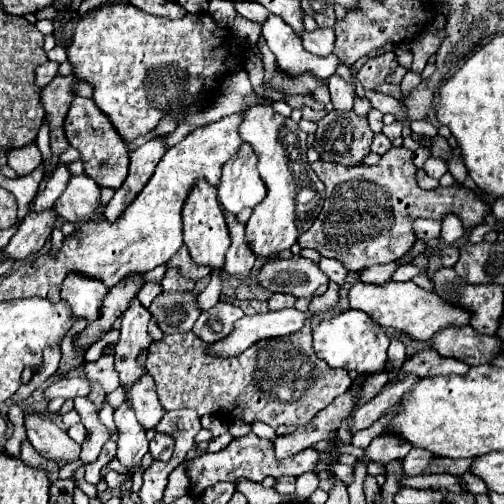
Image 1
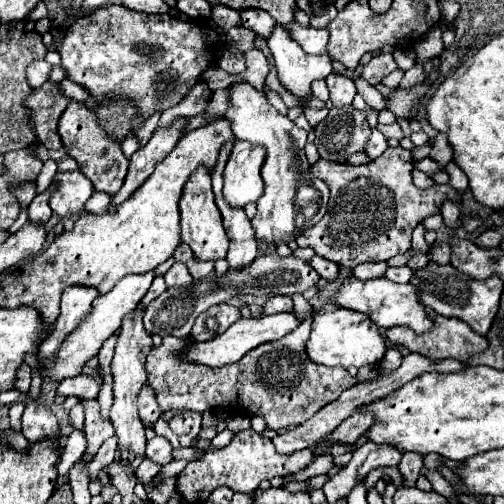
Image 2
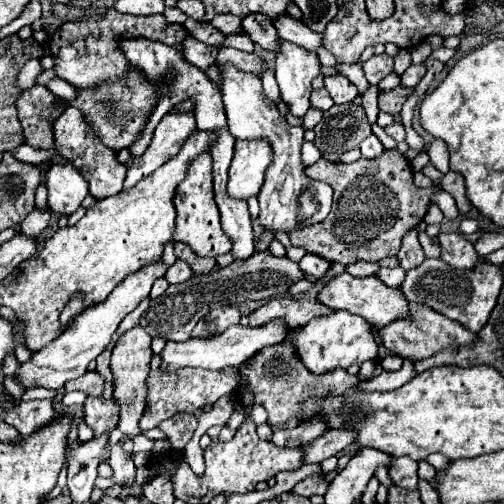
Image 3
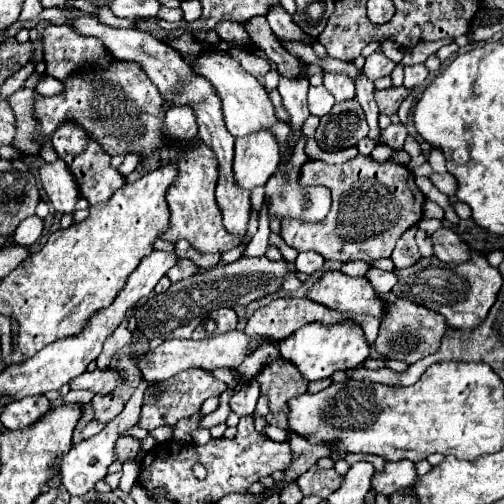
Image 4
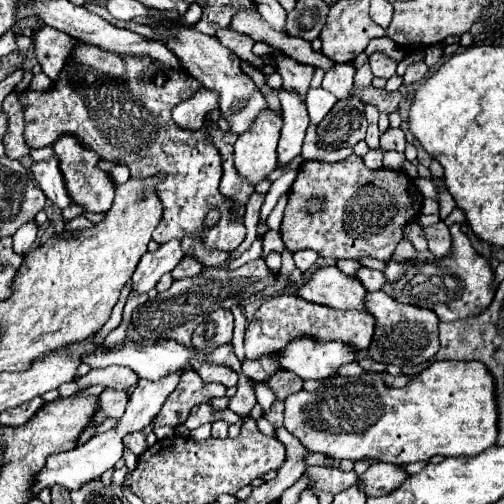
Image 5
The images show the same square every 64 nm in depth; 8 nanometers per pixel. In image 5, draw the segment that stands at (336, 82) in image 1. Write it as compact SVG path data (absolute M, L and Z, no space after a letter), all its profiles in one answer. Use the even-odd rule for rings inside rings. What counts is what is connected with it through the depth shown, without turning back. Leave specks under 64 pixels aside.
M336 64L336 68L332 68L324 76L322 88L332 92L336 98L348 98L348 96L352 96L354 74L356 74L356 68L352 64Z

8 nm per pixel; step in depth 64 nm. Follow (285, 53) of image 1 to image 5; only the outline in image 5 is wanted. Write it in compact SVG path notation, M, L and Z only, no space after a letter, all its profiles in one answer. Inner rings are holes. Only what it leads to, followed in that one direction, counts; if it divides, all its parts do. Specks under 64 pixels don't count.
M286 88L278 90L278 98L282 104L282 116L284 126L278 142L278 162L288 164L294 156L302 150L302 140L308 128L308 110L302 96L296 96L296 92L288 92Z

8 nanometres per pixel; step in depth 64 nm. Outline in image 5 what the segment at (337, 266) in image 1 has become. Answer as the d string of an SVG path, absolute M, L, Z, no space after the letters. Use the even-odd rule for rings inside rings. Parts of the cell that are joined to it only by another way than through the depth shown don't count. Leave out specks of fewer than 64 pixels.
M300 250L300 252L294 252L294 262L296 262L296 268L300 268L302 272L308 272L316 260L320 256L316 256L316 252L310 252L310 250Z

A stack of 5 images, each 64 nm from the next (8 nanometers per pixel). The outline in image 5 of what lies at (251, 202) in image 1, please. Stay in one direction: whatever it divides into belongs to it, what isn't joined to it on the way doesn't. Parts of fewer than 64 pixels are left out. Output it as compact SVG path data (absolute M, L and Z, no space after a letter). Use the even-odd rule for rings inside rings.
M264 110L256 118L256 124L250 132L238 136L234 144L234 164L238 174L250 184L258 184L268 178L268 174L278 166L276 146L282 128L282 118Z

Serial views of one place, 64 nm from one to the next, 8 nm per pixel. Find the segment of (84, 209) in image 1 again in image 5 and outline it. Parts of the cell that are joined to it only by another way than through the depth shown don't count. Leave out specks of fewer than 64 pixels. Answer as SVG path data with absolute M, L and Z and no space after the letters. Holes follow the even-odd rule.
M50 158L48 162L34 162L32 172L34 172L34 180L38 182L46 198L52 200L54 206L64 210L72 204L72 198L68 196L68 188L64 184L64 176L60 172L60 164L56 158Z

